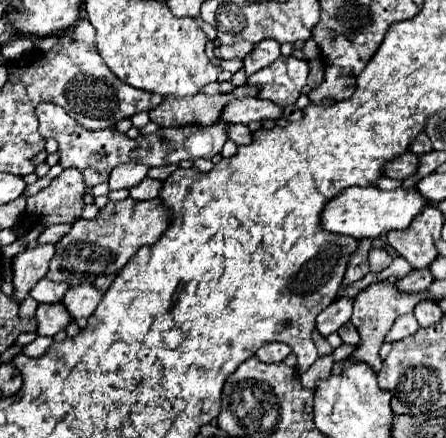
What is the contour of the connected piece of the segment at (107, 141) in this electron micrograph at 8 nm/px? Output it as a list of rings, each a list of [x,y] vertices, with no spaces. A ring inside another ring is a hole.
[[[40,103],[36,107],[36,117],[40,123],[40,135],[46,139],[56,139],[60,145],[60,165],[64,169],[74,167],[84,175],[86,187],[94,187],[98,183],[106,183],[110,171],[120,163],[140,163],[148,167],[162,167],[162,165],[178,165],[180,161],[196,161],[196,159],[212,159],[222,151],[226,143],[226,127],[228,123],[218,121],[214,125],[186,125],[174,129],[158,129],[152,135],[140,135],[138,139],[128,139],[126,135],[118,133],[114,127],[104,131],[88,131],[76,119],[72,119],[62,107],[52,103]]]

